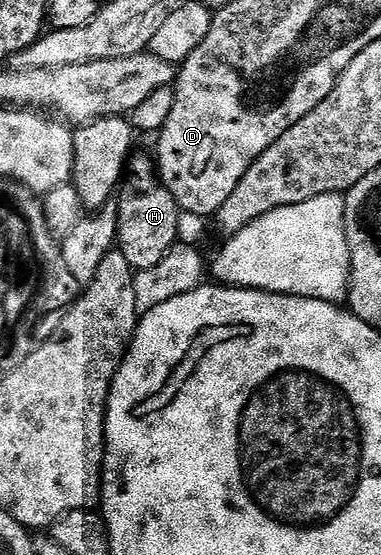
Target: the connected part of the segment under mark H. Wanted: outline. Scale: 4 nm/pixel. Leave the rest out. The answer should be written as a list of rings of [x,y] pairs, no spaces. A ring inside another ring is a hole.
[[[135,153],[128,159],[120,197],[120,201],[117,201],[119,209],[117,250],[125,253],[125,261],[129,261],[135,272],[153,269],[155,265],[160,265],[180,238],[178,235],[181,212],[173,193],[169,193],[169,189],[165,189],[165,185],[160,181],[157,163],[152,156],[150,159],[147,155]]]

